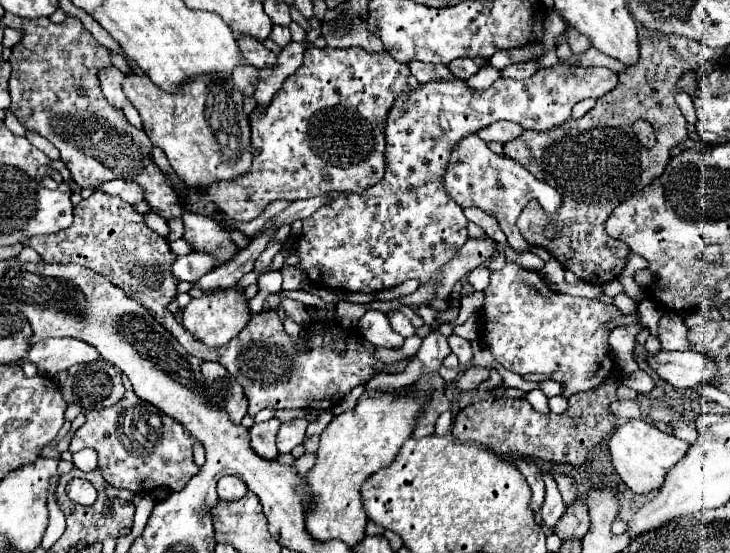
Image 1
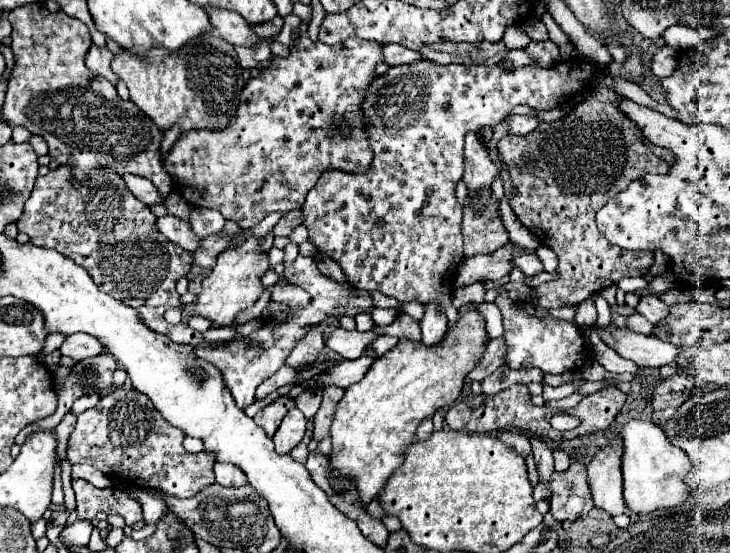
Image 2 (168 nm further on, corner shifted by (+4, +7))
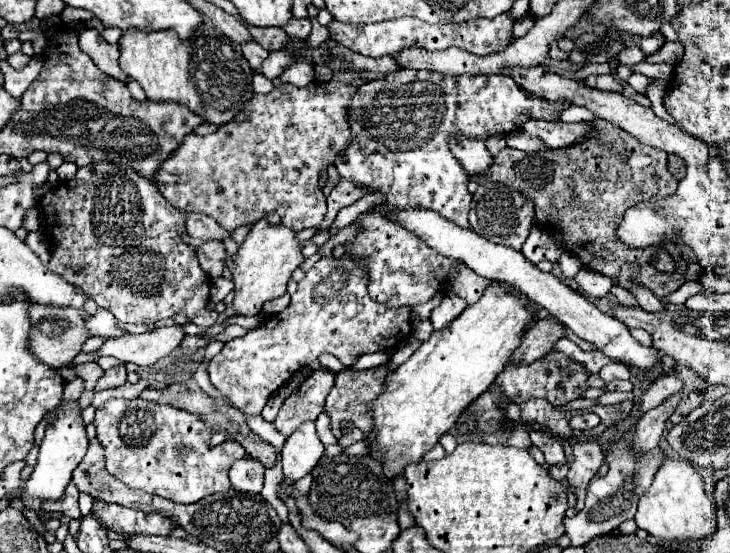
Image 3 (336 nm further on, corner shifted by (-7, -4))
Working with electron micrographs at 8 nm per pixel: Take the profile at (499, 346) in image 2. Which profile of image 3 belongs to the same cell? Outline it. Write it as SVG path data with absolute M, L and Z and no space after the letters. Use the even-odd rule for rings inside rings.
M539 320L533 330L527 330L523 334L521 344L511 354L509 366L515 364L531 364L535 360L541 360L547 352L551 352L553 344L563 338L563 326L551 320Z

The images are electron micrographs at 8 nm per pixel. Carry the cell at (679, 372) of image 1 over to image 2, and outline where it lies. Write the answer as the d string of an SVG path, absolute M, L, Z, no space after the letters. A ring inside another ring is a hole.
M614 325L600 329L598 335L604 343L612 345L620 357L634 361L638 367L662 367L676 361L678 349L672 343L660 341L658 337L638 335L630 329L618 329Z

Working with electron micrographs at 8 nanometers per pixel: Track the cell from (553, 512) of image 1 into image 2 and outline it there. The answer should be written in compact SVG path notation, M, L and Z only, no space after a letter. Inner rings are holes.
M530 437L532 443L532 453L534 453L534 461L536 461L536 469L540 479L548 485L552 473L554 473L554 459L552 459L552 447L548 443L544 443L540 437Z

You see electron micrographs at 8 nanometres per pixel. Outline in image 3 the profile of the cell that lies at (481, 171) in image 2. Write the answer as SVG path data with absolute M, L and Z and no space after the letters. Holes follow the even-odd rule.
M459 138L451 144L451 152L463 164L463 168L467 168L467 174L473 176L485 176L493 164L493 158L487 152L483 140Z

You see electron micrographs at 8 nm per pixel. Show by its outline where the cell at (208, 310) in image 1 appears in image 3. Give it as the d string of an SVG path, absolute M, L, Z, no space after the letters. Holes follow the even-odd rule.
M259 220L249 236L245 238L245 242L239 246L237 254L235 254L235 268L233 268L233 282L235 282L235 298L231 302L231 310L233 314L239 316L255 316L261 312L263 304L279 298L285 294L287 282L291 278L291 272L295 268L299 268L299 264L303 262L303 254L299 250L299 242L293 238L295 232L289 228L279 226L271 226L267 224L267 220Z

